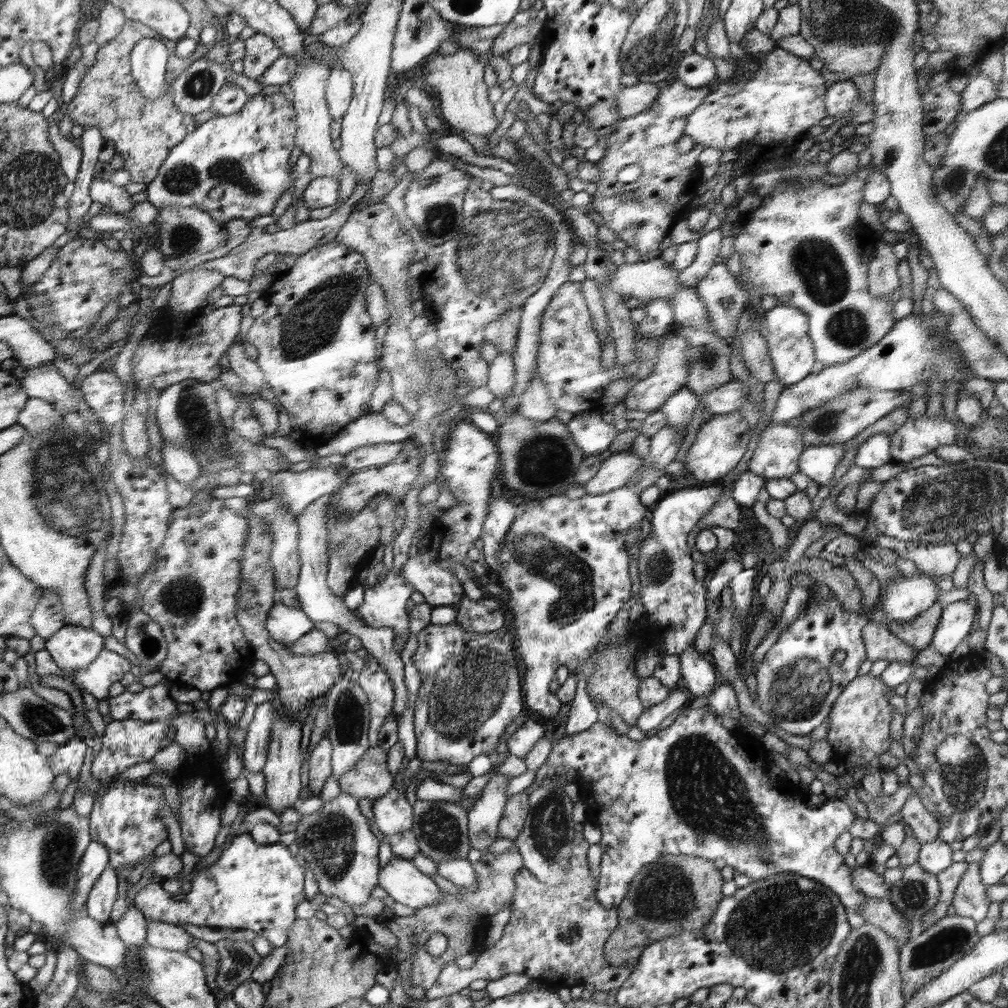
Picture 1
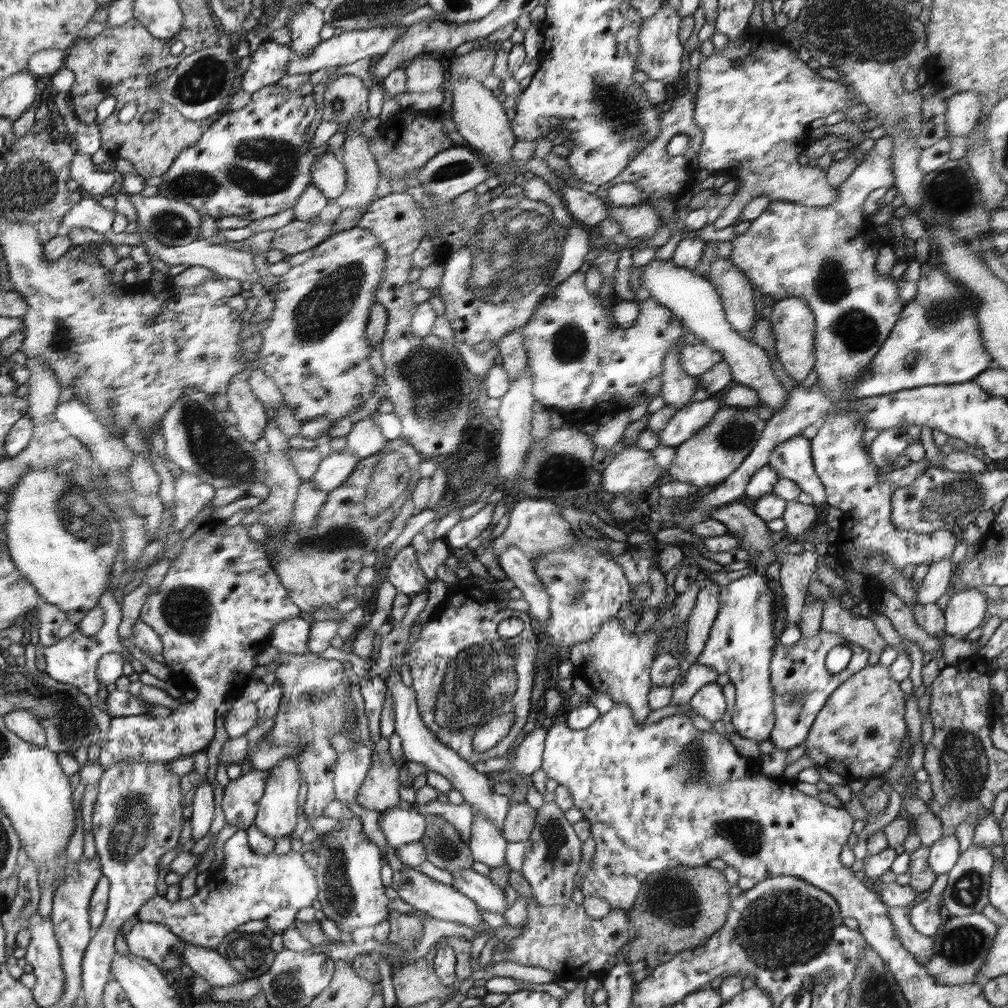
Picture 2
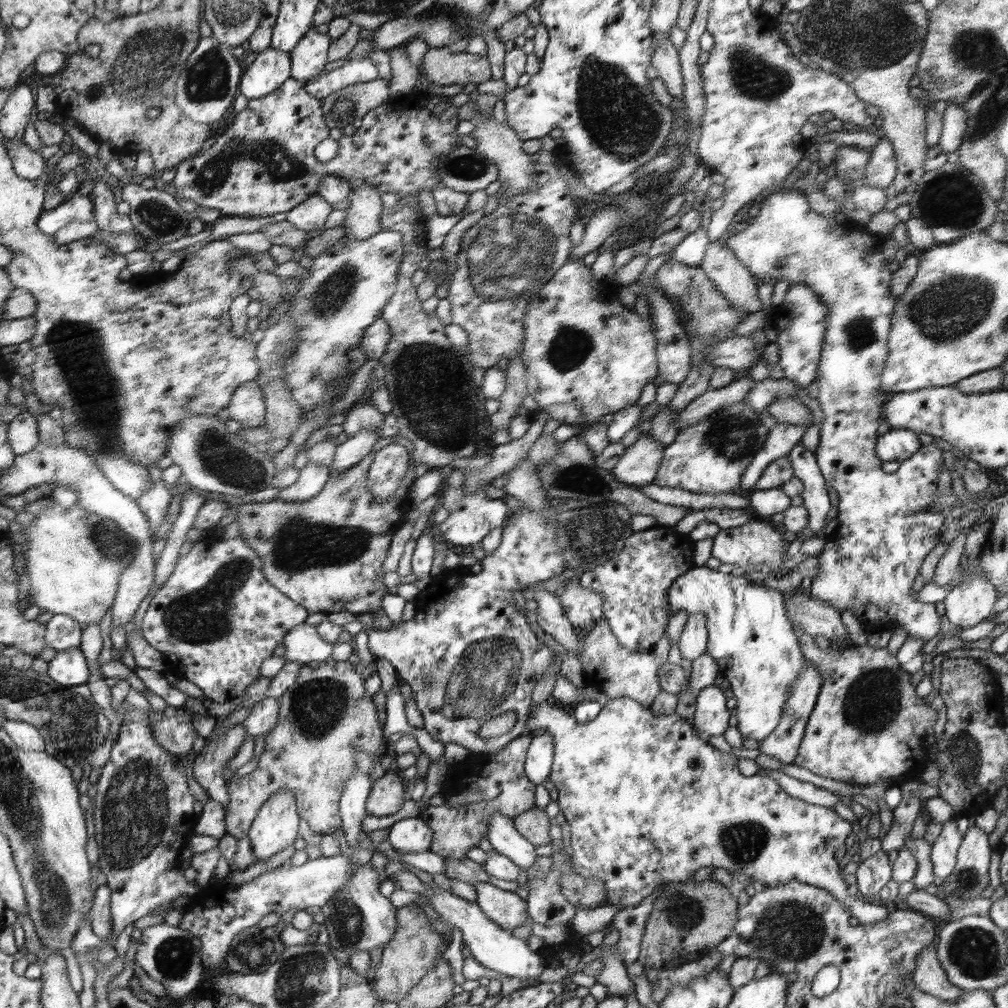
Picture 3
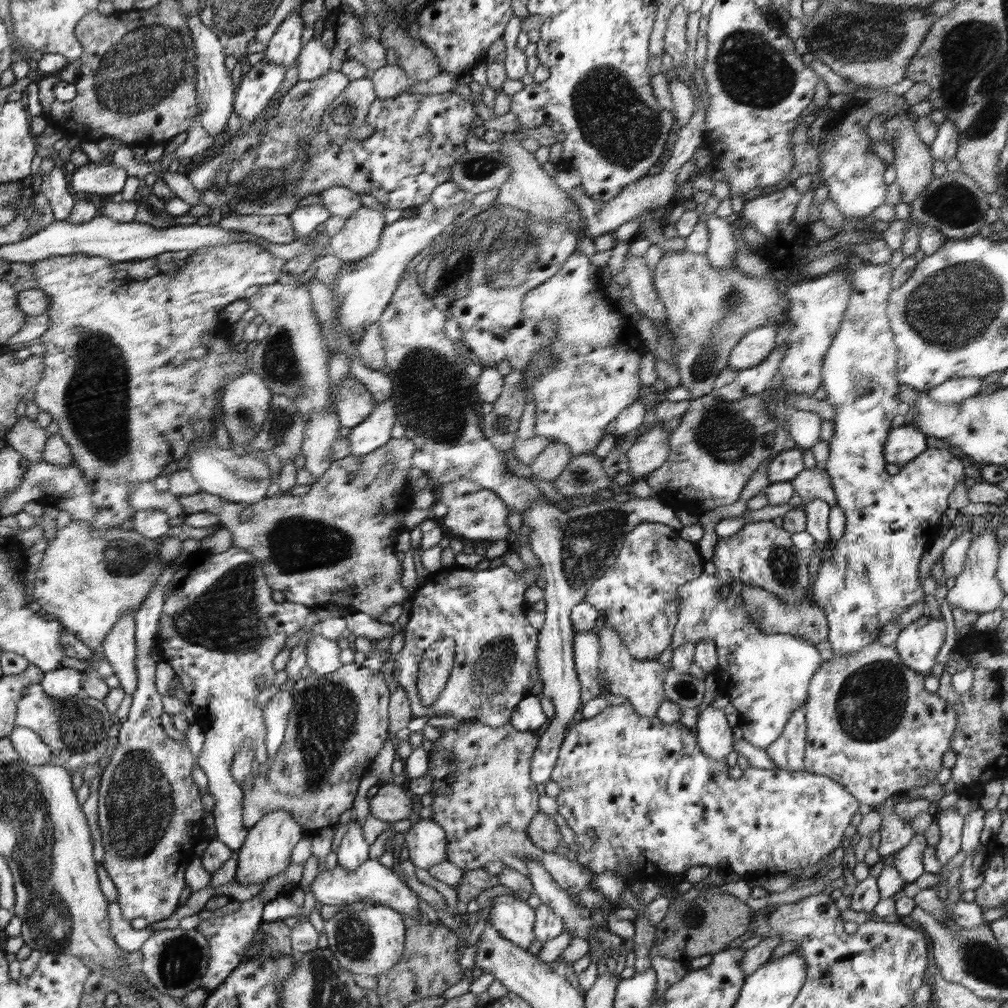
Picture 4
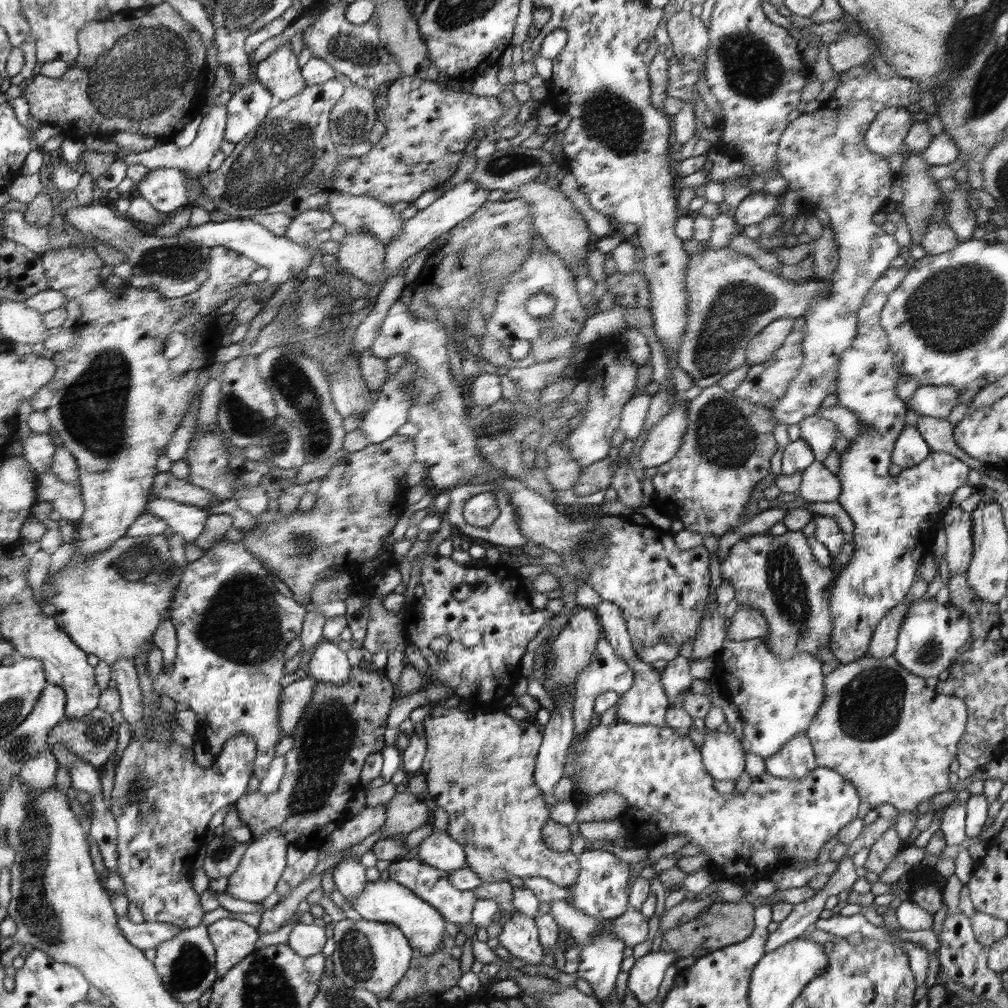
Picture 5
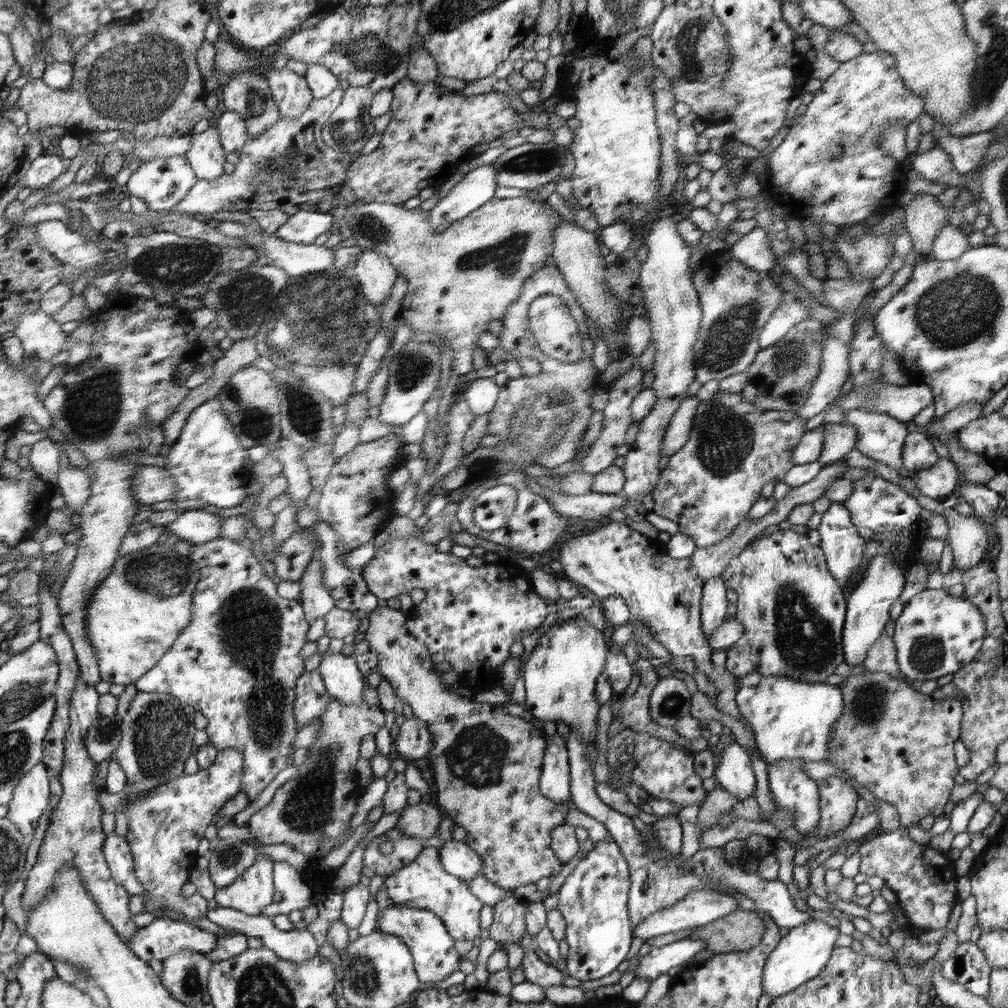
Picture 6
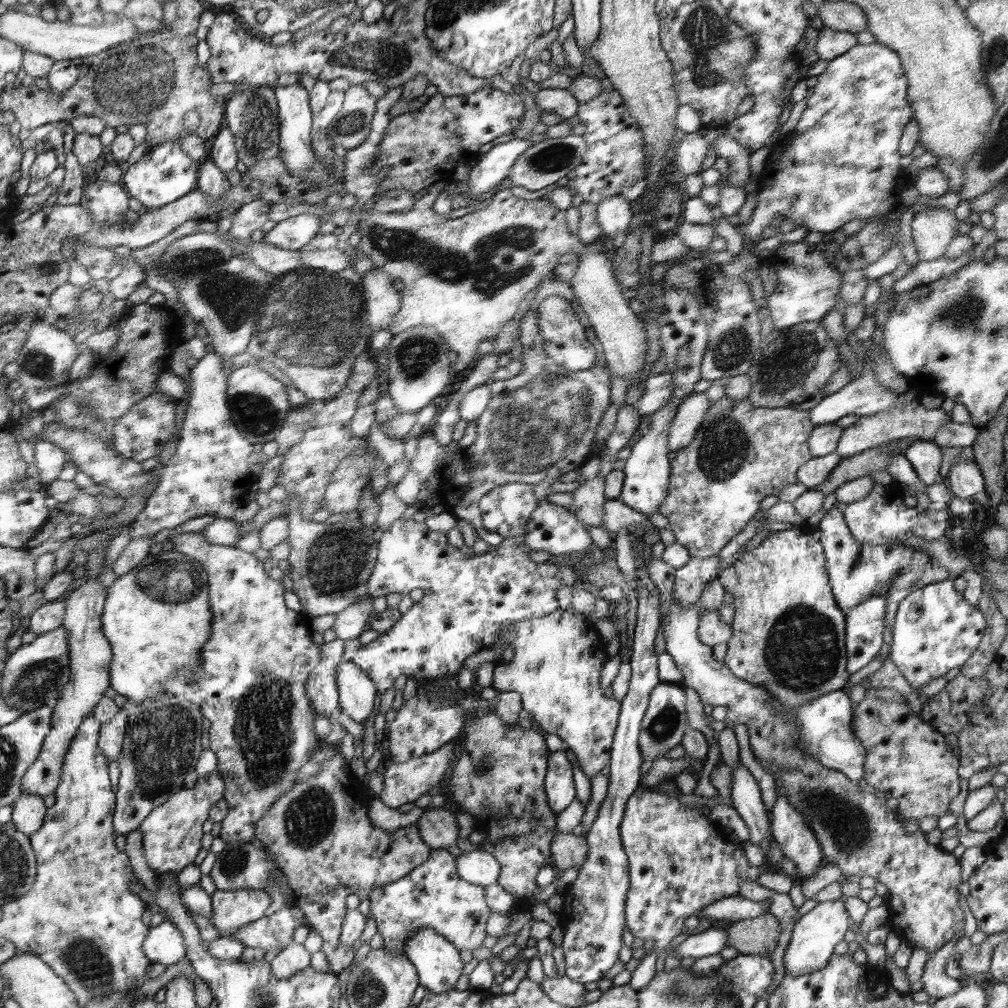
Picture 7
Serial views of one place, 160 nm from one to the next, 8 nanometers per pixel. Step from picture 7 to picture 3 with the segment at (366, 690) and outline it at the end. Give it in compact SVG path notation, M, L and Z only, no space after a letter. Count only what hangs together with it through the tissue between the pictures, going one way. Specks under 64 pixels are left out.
M300 624L291 628L284 640L286 647L284 658L286 661L301 662L308 664L309 662L330 662L330 654L334 650L334 644L326 642L317 632L314 625Z

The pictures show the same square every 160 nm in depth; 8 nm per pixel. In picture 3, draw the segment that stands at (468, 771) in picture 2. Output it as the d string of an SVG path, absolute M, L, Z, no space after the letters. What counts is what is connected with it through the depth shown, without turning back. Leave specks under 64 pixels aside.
M493 814L488 826L487 839L500 854L527 871L538 858L533 845L516 831L513 819L503 814Z

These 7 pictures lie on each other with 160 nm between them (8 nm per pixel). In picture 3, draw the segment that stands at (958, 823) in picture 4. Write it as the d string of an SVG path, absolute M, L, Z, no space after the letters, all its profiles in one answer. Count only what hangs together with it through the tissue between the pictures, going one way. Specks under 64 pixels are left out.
M956 820L943 824L941 833L932 846L932 865L936 880L946 880L957 864L957 852L963 842Z

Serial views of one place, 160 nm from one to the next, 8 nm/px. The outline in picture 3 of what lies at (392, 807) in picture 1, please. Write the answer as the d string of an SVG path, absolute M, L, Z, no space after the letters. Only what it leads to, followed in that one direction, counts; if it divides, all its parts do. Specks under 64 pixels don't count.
M421 816L405 818L390 826L388 843L400 852L430 851L432 828Z

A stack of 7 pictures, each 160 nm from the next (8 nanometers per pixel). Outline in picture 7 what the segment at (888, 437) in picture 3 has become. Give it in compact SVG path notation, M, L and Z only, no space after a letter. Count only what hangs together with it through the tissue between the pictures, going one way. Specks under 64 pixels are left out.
M916 439L903 452L903 455L912 463L921 482L930 486L936 483L940 464L942 464L941 447L935 442Z

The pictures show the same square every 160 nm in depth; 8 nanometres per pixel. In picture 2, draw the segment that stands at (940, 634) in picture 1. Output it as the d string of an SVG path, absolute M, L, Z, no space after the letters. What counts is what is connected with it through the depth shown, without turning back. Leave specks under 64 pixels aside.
M968 587L954 594L943 609L944 632L952 638L966 638L972 630L986 622L987 610L987 595L978 589Z

